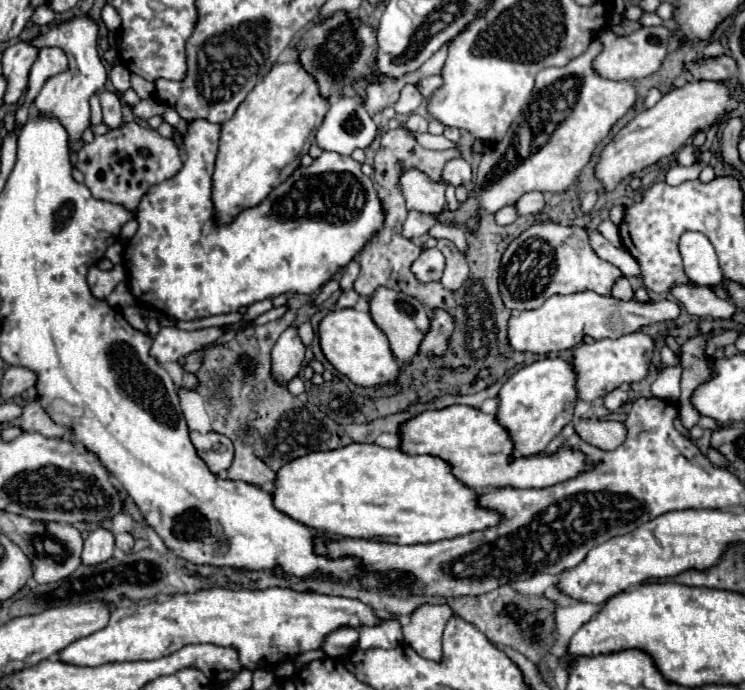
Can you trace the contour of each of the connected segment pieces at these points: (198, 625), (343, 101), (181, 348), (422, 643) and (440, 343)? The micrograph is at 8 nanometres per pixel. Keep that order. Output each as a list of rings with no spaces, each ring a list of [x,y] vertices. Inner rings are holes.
[[[210,588],[194,594],[180,594],[168,602],[118,606],[110,624],[92,636],[72,642],[60,658],[76,666],[100,666],[106,662],[136,662],[170,656],[186,644],[232,646],[240,654],[242,668],[274,670],[294,656],[320,648],[328,634],[340,628],[378,626],[384,618],[360,600],[326,596],[318,592],[296,592],[292,588],[268,590],[226,590]]]
[[[358,94],[332,98],[328,114],[316,132],[316,144],[322,150],[352,154],[356,148],[368,148],[376,138],[376,124],[364,110]]]
[[[160,328],[158,336],[154,336],[150,356],[158,360],[158,364],[178,362],[186,354],[216,342],[222,334],[222,328],[202,328],[194,332],[186,332],[180,328]]]
[[[420,606],[412,616],[410,624],[404,626],[404,640],[422,658],[442,658],[442,632],[452,618],[448,606]]]
[[[436,308],[430,316],[430,330],[426,332],[418,354],[420,356],[444,356],[448,352],[448,344],[450,344],[450,334],[454,330],[454,320],[452,316],[442,310]]]

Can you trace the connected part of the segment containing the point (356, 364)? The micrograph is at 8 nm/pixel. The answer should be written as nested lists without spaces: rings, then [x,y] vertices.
[[[338,308],[328,312],[318,326],[318,338],[326,360],[354,384],[370,388],[396,380],[398,364],[394,362],[386,336],[376,328],[368,312],[354,308]]]

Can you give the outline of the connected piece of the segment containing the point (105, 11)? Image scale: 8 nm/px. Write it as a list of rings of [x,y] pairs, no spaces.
[[[106,4],[106,6],[102,8],[102,22],[106,24],[106,28],[108,28],[110,32],[120,26],[120,16],[118,16],[118,12],[116,12],[110,4]]]

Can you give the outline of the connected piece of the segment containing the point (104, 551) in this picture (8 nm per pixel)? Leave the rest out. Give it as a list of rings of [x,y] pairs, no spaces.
[[[98,528],[94,530],[86,540],[84,540],[84,552],[82,552],[82,564],[92,566],[92,564],[102,564],[104,560],[110,560],[114,552],[114,536]]]

